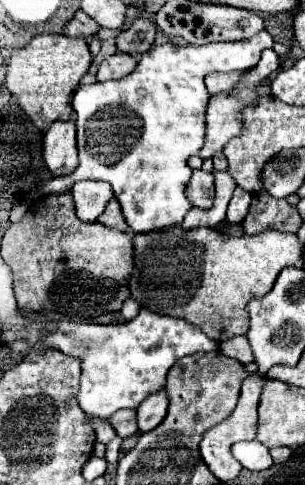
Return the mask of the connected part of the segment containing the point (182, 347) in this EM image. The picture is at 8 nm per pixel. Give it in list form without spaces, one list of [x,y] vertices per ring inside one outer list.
[[[141,308],[131,322],[117,326],[75,322],[57,322],[57,326],[57,332],[49,334],[37,350],[57,348],[83,362],[77,402],[85,414],[97,418],[109,418],[121,408],[137,408],[149,394],[165,388],[167,370],[179,358],[201,350],[217,350],[219,346],[219,342],[211,340],[203,330],[199,330],[199,326],[145,308]]]

